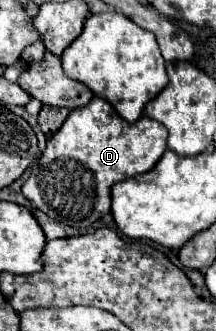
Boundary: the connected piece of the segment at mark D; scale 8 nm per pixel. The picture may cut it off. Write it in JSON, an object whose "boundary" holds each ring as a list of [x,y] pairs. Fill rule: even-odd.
{"boundary":[[[94,97],[88,105],[70,111],[60,131],[56,131],[50,137],[44,153],[38,159],[40,169],[30,169],[30,177],[22,185],[22,195],[30,203],[36,203],[36,207],[42,213],[60,221],[62,225],[84,229],[110,213],[108,199],[110,199],[110,187],[114,183],[150,171],[164,155],[164,151],[166,151],[166,127],[162,123],[150,117],[140,117],[136,123],[128,123],[112,109],[112,105],[108,105],[108,101]]]}

